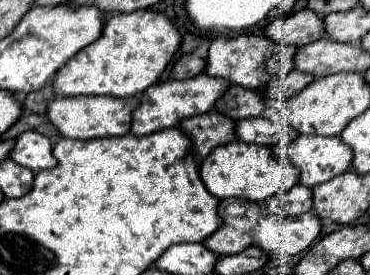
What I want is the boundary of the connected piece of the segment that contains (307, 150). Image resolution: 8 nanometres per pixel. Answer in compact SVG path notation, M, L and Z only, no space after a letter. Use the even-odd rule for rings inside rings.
M299 136L287 146L275 146L275 156L287 156L301 170L301 184L313 188L327 182L351 166L351 146L337 136Z

